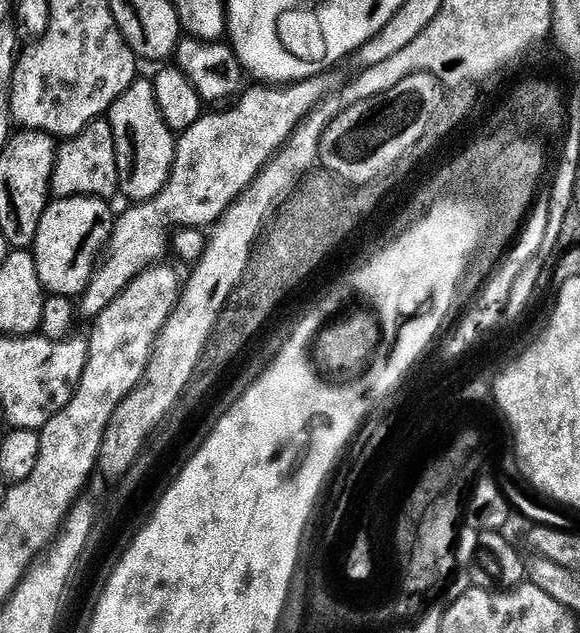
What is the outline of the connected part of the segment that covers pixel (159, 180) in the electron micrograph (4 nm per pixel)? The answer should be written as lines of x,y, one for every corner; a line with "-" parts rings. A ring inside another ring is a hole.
135,79
112,102
109,109
109,123
111,133
115,136
119,192
127,195
131,202
135,202
140,199
139,192
154,194
161,191
166,186
167,179
171,177
177,136
161,118
154,83
150,79

